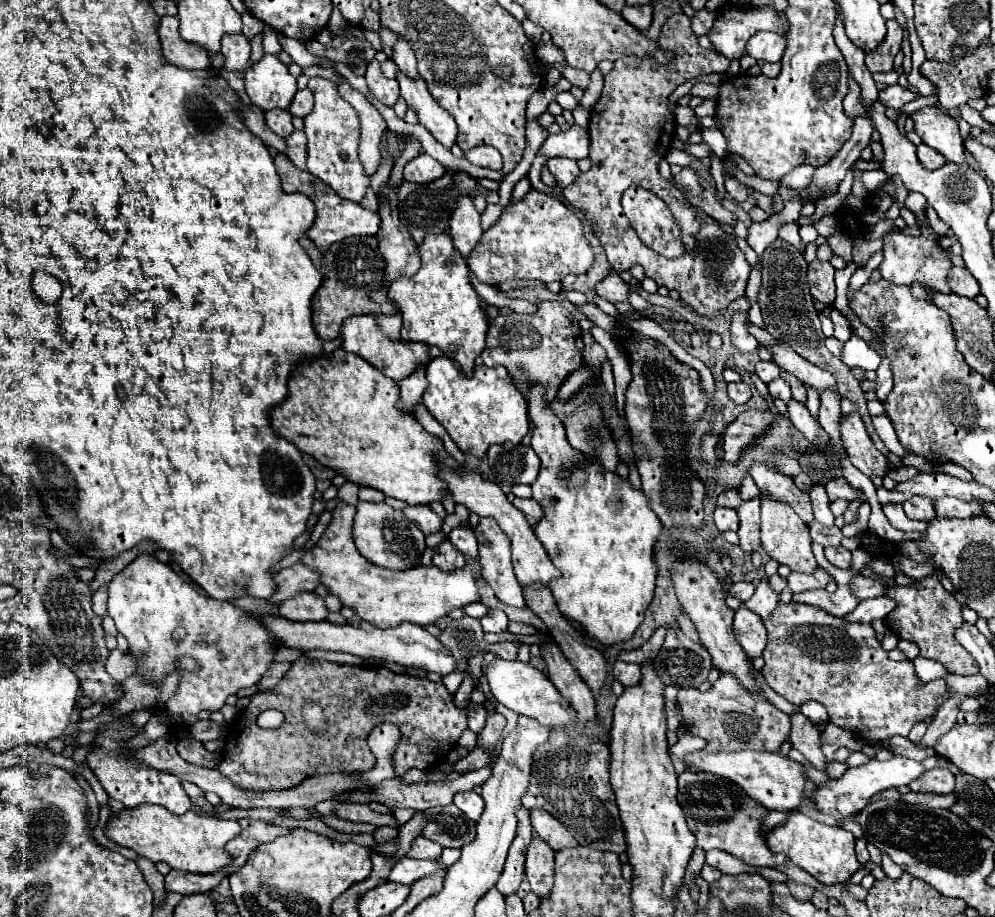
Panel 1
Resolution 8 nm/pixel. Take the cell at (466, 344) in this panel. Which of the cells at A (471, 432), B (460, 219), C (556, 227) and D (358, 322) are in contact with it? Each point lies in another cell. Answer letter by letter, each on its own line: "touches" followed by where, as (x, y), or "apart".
A: touches (460, 367)
B: touches (454, 246)
C: touches (467, 265)
D: touches (416, 341)

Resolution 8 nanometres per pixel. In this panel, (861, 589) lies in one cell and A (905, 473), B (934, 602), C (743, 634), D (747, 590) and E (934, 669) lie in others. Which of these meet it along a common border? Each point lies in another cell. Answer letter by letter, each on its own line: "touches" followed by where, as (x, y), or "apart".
A: apart
B: touches (876, 579)
C: apart
D: apart
E: apart

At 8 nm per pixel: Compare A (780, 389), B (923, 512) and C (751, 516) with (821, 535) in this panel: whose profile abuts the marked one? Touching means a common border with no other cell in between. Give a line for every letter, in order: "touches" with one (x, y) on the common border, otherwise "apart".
A: apart
B: apart
C: apart

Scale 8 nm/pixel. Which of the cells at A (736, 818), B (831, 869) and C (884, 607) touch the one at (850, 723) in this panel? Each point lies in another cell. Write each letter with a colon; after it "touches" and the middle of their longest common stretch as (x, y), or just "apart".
A: apart
B: apart
C: touches (855, 622)

